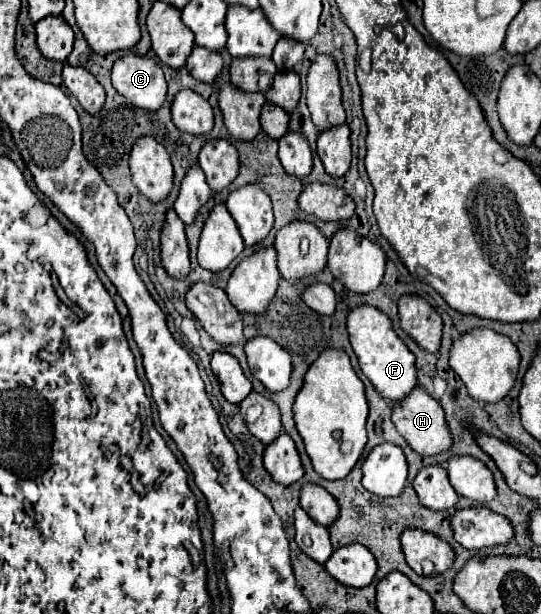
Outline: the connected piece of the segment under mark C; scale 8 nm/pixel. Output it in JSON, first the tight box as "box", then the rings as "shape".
{"box":[111,53,167,111],"shape":[[[127,53],[113,65],[111,73],[113,87],[129,103],[145,111],[159,111],[165,103],[167,83],[161,67],[149,59],[135,53]]]}

